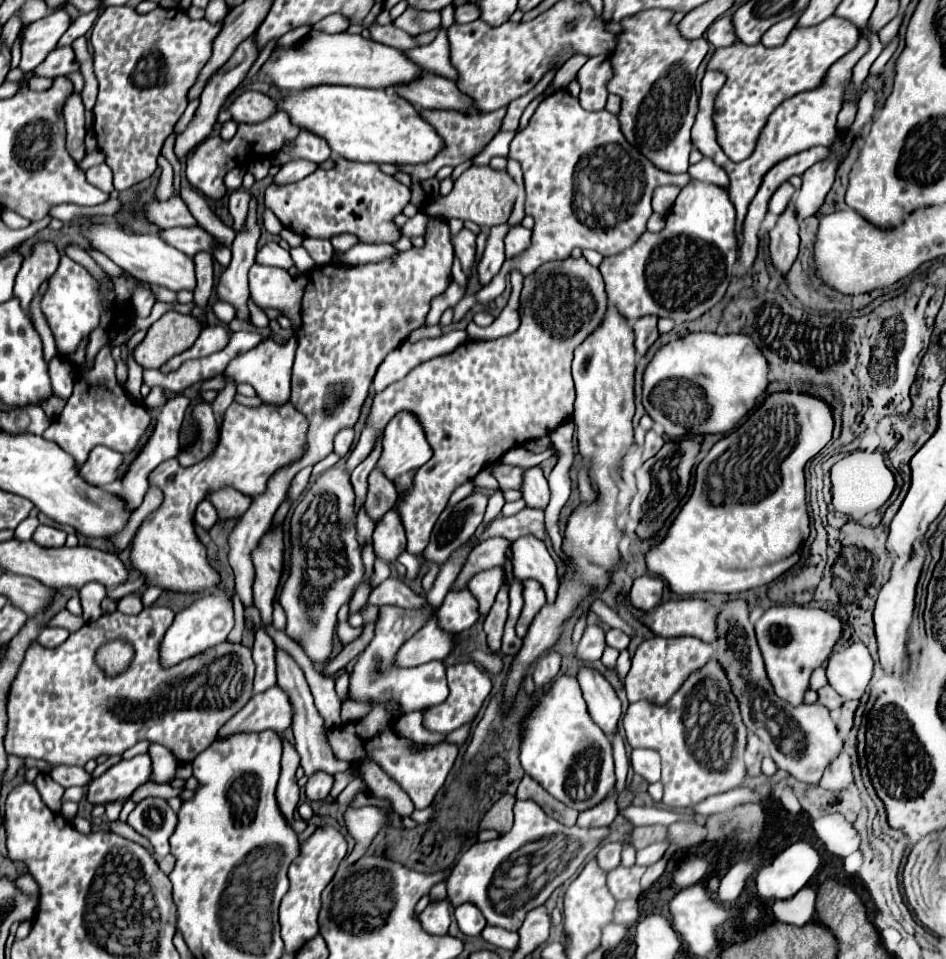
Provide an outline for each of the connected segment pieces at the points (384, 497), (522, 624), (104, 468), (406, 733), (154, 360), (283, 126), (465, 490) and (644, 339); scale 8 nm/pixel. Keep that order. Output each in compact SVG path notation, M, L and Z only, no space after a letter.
M375 468L369 474L369 492L363 506L367 516L377 524L383 518L383 514L391 510L391 506L395 506L395 500L397 500L395 484L387 482L387 478L383 478L383 474L379 474L379 470Z
M525 580L523 584L525 584L525 592L523 592L525 606L523 606L523 612L521 612L519 622L517 622L517 636L519 638L525 638L533 618L545 606L545 592L543 592L543 588L535 580Z
M97 446L95 450L91 450L87 462L81 464L77 470L87 484L103 486L117 480L117 470L121 462L123 462L123 454L115 450L107 450L105 446Z
M409 712L403 714L399 722L395 722L395 730L399 736L419 742L419 744L435 744L445 738L445 734L433 734L423 726L423 714L421 712Z
M169 310L149 326L145 340L135 348L135 360L143 368L161 368L175 354L191 348L201 330L199 318Z
M275 112L263 122L239 124L237 134L231 140L221 140L219 136L209 136L201 144L197 144L195 150L191 152L191 156L187 160L187 180L205 198L221 200L227 194L223 178L229 170L233 170L235 166L253 162L257 158L269 158L269 156L279 154L287 144L291 144L297 138L297 134L299 134L299 130L295 130L295 126L291 126L291 122L287 122L287 116Z
M473 480L462 484L460 487L456 488L449 499L449 504L455 505L467 496L469 496L474 490L475 484Z
M641 316L639 320L633 322L633 330L635 330L635 348L637 354L643 356L649 346L659 338L659 330L657 330L657 316Z

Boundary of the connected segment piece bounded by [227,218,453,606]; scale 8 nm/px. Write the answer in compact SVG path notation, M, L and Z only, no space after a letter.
M429 218L427 228L425 228L425 236L423 236L423 238L425 238L425 246L423 246L423 248L409 248L409 250L405 250L405 252L397 252L397 254L393 254L391 258L385 258L383 262L355 264L355 266L323 264L323 266L315 266L315 268L311 268L311 270L307 270L307 272L303 272L303 274L297 274L295 278L291 278L291 274L289 274L287 270L283 270L283 268L271 268L271 266L263 266L263 264L253 264L253 266L251 266L251 270L249 270L249 290L251 290L251 300L253 300L255 304L267 304L269 308L279 310L283 316L287 316L287 318L291 320L291 328L293 328L293 332L295 332L295 336L297 336L295 372L293 372L293 384L291 384L291 404L293 404L293 406L295 406L295 408L297 408L297 410L307 418L309 428L307 428L307 442L305 442L305 448L303 448L301 458L299 458L297 462L291 462L291 464L283 466L281 470L277 470L277 472L269 478L269 482L267 482L267 490L265 490L263 494L259 494L259 496L255 496L255 498L253 498L253 502L251 502L249 510L247 510L247 512L237 520L235 528L233 528L233 530L231 530L231 534L227 536L227 544L229 544L229 564L231 564L233 572L235 572L235 592L239 594L239 598L241 598L241 602L243 602L245 606L251 606L251 604L253 604L253 598L251 598L251 582L253 582L255 570L253 570L253 566L251 566L251 550L257 546L259 538L261 538L261 536L265 534L265 530L271 526L273 514L275 514L275 510L279 508L279 504L285 500L287 490L289 490L289 486L291 486L291 480L295 478L295 474L297 474L299 470L303 470L305 466L313 466L313 464L317 464L319 460L323 460L327 454L331 454L331 452L333 452L333 436L335 436L341 428L353 426L353 424L359 420L361 406L363 406L363 402L365 402L365 398L367 398L369 386L371 386L371 382L373 382L373 376L375 376L375 370L379 368L379 364L385 360L385 356L387 356L389 352L393 352L397 346L401 346L401 344L407 340L407 336L409 336L415 328L421 328L421 326L423 326L425 316L427 316L427 312L429 312L429 308L431 308L431 300L433 300L435 296L441 296L441 294L447 290L447 286L451 284L453 246L451 246L451 232L449 232L449 224L447 224L447 220L441 220L441 218Z

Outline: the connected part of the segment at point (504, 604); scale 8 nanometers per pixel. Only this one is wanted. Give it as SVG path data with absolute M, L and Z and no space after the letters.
M505 576L503 586L497 592L495 604L493 604L493 608L489 610L489 614L483 622L483 628L485 628L485 634L487 634L487 640L489 640L489 648L493 652L497 652L501 648L501 636L503 636L503 626L505 626L507 608L509 608L507 592L509 592L509 582L507 582L507 576Z

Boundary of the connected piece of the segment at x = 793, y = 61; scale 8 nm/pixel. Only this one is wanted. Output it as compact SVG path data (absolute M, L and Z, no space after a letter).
M831 16L813 28L795 28L785 40L785 44L777 48L765 48L763 44L743 46L741 42L735 42L729 48L715 50L709 62L709 70L717 68L727 74L727 82L719 90L713 110L715 134L723 152L733 162L749 158L751 152L755 150L757 138L769 114L783 100L799 92L819 88L831 64L843 58L847 52L851 52L857 46L857 42L859 42L857 26L851 26L851 22L843 18Z

